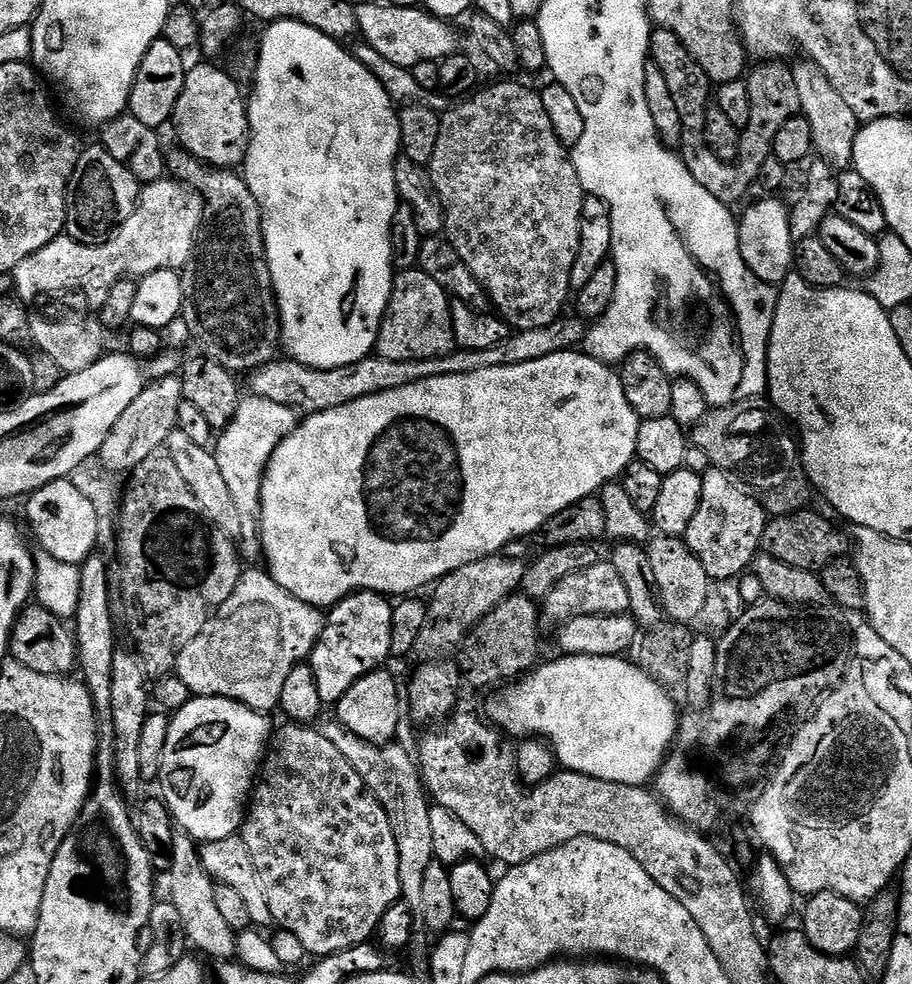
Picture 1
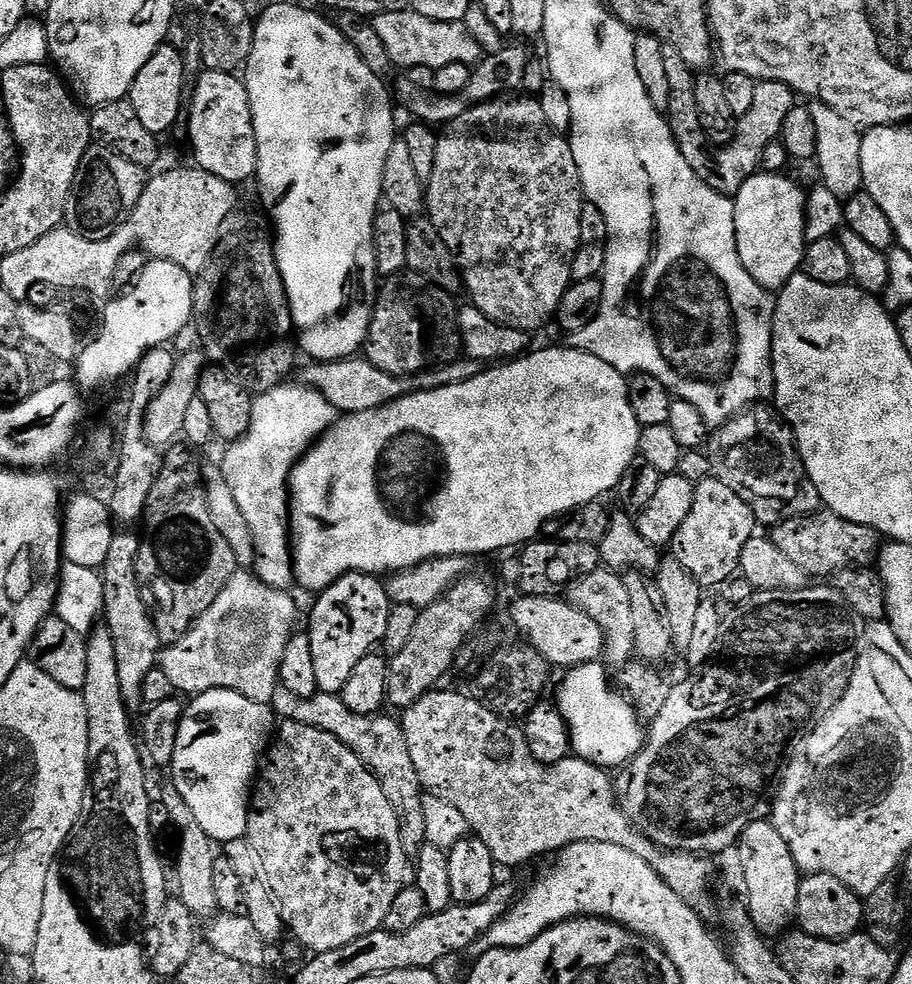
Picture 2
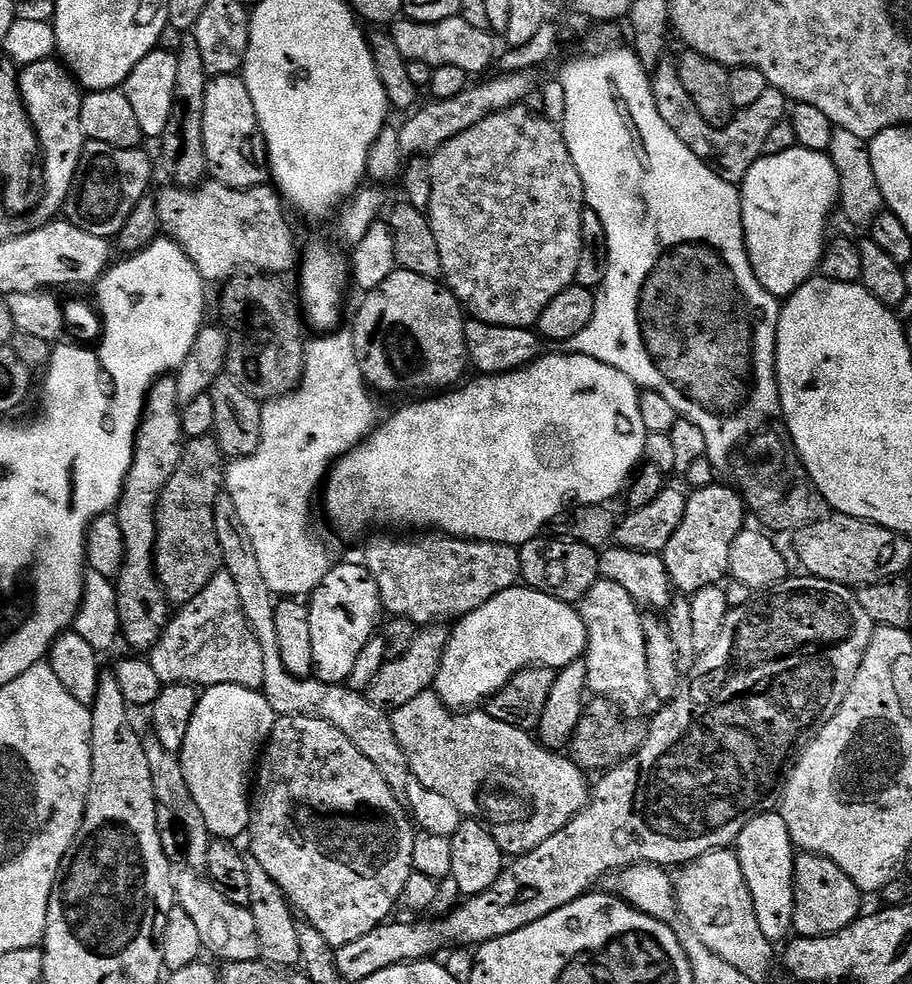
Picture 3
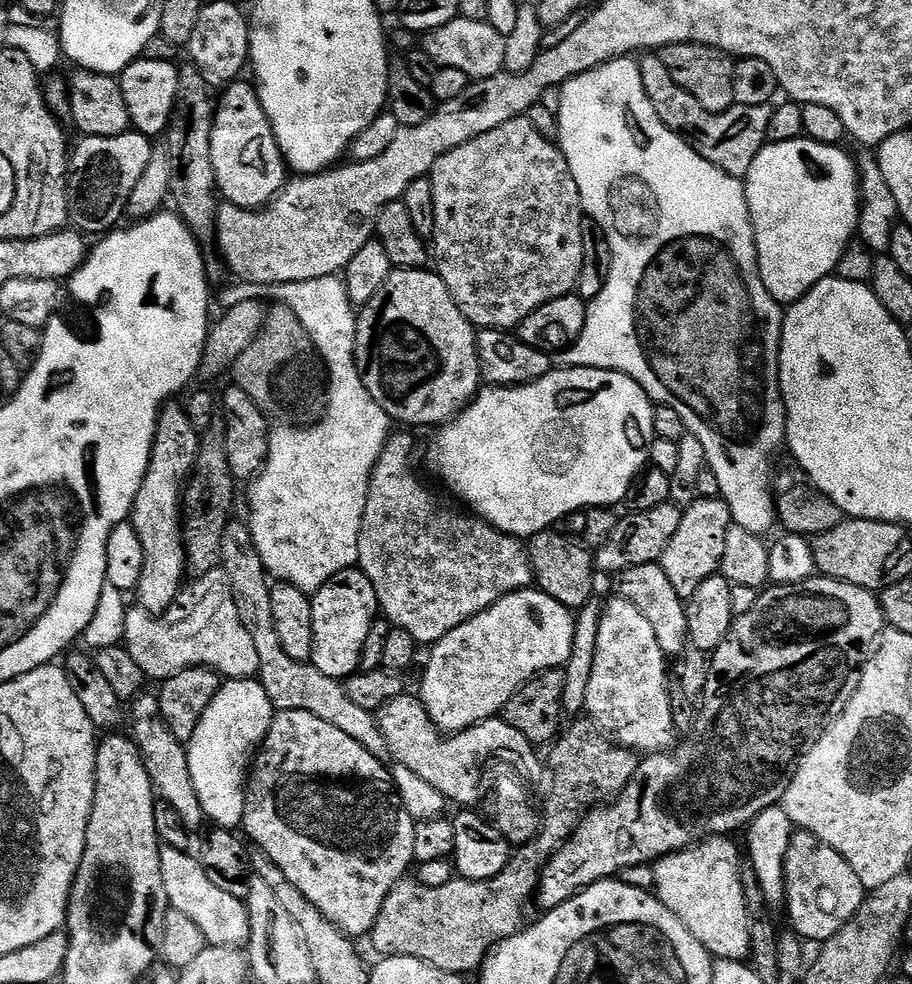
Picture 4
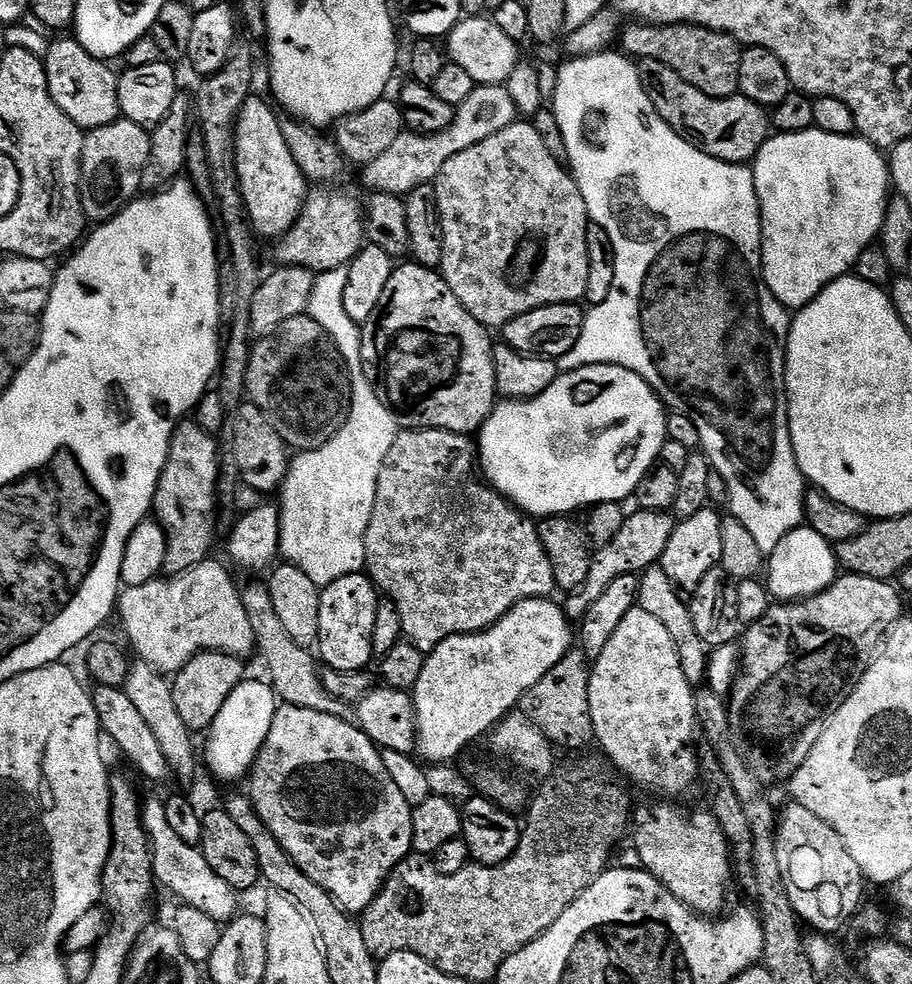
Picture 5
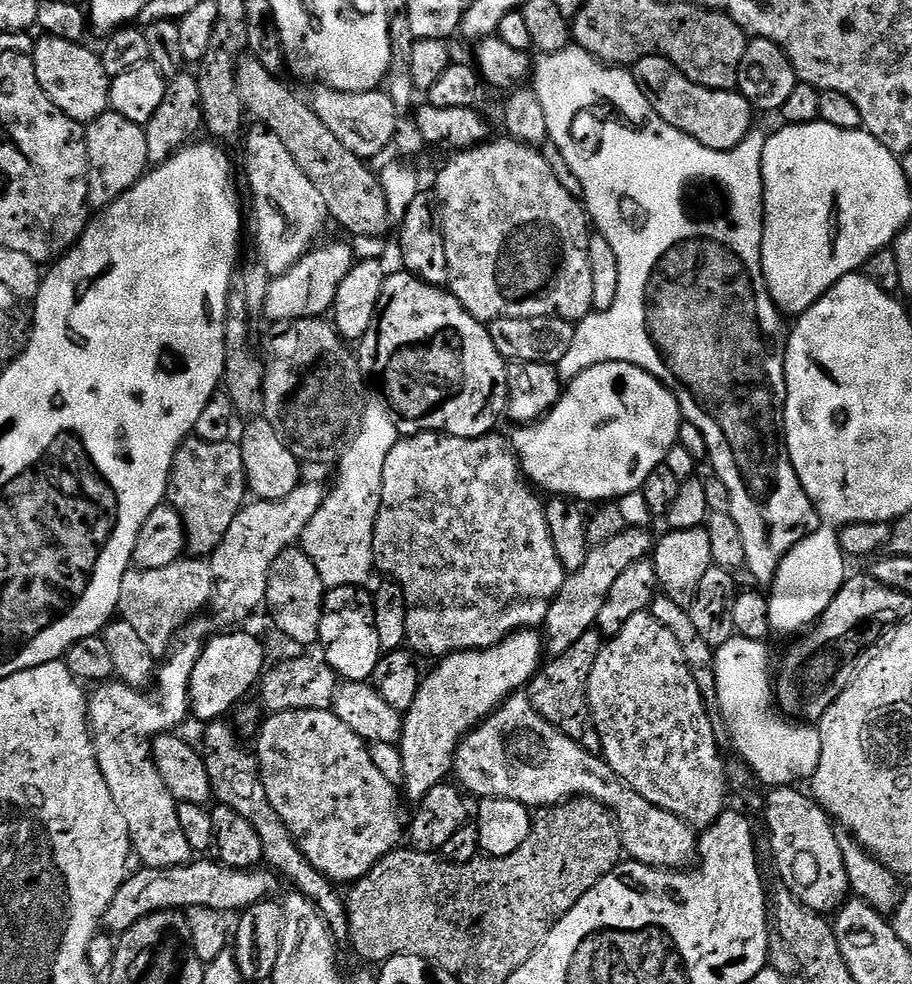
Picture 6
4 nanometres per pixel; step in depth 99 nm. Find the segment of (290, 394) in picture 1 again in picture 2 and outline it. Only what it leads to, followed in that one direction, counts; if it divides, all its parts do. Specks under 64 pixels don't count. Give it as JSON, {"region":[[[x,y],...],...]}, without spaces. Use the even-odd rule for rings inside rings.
{"region":[[[349,358],[346,360],[326,360],[309,363],[305,370],[303,383],[309,388],[315,388],[330,402],[330,406],[339,413],[361,412],[362,410],[378,410],[390,402],[398,402],[398,398],[406,398],[410,394],[442,390],[442,386],[458,386],[458,382],[470,382],[478,374],[482,374],[485,365],[476,360],[457,358],[448,364],[438,364],[427,368],[413,376],[395,376],[386,374],[386,370],[378,370],[369,360]]]}

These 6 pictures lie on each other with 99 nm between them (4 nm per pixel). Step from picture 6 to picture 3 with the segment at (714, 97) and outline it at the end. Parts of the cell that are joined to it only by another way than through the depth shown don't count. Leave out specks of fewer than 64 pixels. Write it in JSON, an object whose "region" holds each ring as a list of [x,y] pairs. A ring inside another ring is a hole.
{"region":[[[675,59],[661,60],[650,79],[658,114],[662,114],[666,126],[670,126],[670,130],[674,130],[674,134],[678,134],[678,138],[682,138],[682,142],[686,142],[686,146],[694,154],[698,154],[698,158],[702,158],[722,179],[735,185],[743,182],[750,166],[764,155],[766,138],[774,130],[774,126],[778,126],[776,116],[786,116],[788,112],[788,99],[784,93],[769,87],[768,92],[762,94],[758,102],[754,102],[754,106],[739,109],[727,128],[712,128],[702,118],[698,106],[687,93],[686,86],[682,86]]]}

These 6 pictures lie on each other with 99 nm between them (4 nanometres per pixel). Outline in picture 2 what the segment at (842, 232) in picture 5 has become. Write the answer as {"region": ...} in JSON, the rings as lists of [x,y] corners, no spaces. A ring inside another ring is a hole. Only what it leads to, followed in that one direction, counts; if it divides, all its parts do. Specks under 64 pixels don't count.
{"region":[[[757,171],[755,176],[751,176],[736,191],[734,197],[734,230],[736,231],[738,258],[742,262],[742,266],[746,266],[750,278],[754,278],[754,282],[758,282],[758,286],[769,290],[779,290],[783,288],[788,279],[801,271],[806,247],[805,199],[805,189],[800,189],[788,177],[788,174],[779,172]]]}

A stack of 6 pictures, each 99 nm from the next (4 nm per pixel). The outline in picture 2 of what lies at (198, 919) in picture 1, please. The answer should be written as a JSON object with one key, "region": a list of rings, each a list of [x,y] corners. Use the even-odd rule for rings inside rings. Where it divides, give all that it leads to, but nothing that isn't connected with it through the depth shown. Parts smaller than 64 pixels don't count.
{"region":[[[165,787],[166,790],[158,796],[158,803],[166,806],[168,823],[173,829],[180,828],[180,849],[176,852],[176,880],[174,876],[174,892],[180,901],[197,918],[212,918],[217,915],[216,899],[214,898],[214,862],[218,855],[214,850],[214,841],[208,837],[206,830],[198,826],[198,818],[190,811],[190,806],[182,802],[182,794],[174,787]]]}

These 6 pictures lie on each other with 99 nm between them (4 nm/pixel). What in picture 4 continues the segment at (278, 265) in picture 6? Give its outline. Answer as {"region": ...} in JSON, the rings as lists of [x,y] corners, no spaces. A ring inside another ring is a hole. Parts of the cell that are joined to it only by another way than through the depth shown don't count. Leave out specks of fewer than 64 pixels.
{"region":[[[233,82],[223,89],[220,102],[215,105],[215,115],[212,117],[212,133],[210,134],[210,151],[213,158],[216,187],[219,195],[225,201],[239,208],[262,208],[286,183],[286,161],[276,145],[276,136],[268,123],[268,116],[260,104],[255,87],[251,83]]]}

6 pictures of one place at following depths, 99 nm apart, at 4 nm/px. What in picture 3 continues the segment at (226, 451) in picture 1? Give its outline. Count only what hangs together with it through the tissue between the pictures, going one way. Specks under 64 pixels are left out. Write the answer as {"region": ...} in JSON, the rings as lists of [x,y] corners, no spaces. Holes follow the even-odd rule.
{"region":[[[309,343],[304,362],[304,379],[300,387],[288,396],[267,401],[262,408],[262,438],[258,450],[241,460],[232,460],[224,474],[224,488],[238,510],[238,518],[254,546],[258,566],[266,578],[276,598],[308,598],[316,587],[326,578],[334,560],[328,557],[328,548],[316,541],[312,533],[312,495],[325,483],[333,464],[364,443],[377,427],[376,408],[372,405],[370,389],[364,383],[364,375],[358,366],[355,355],[347,351],[336,352],[331,356]]]}

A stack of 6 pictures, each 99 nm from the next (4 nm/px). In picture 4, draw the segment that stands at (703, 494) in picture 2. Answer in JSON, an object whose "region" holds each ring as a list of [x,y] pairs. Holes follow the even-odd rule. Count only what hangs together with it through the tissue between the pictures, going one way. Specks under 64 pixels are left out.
{"region":[[[723,499],[697,500],[687,505],[681,511],[678,530],[674,538],[670,538],[670,546],[660,555],[659,565],[664,568],[666,578],[670,580],[670,586],[682,598],[690,597],[706,578],[717,575],[720,572],[722,554],[726,548],[726,534],[729,528],[733,527],[732,515],[728,505]]]}

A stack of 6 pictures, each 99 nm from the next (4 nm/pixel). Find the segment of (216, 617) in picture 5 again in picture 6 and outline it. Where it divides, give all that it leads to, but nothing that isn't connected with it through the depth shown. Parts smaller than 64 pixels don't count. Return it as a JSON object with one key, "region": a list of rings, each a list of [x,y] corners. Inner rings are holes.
{"region":[[[181,558],[162,570],[136,568],[122,578],[119,615],[142,637],[142,643],[160,658],[173,647],[176,631],[183,629],[203,608],[211,605],[216,591],[212,565],[204,558]]]}

